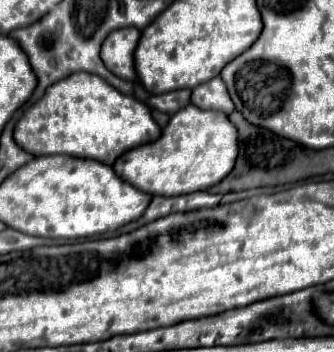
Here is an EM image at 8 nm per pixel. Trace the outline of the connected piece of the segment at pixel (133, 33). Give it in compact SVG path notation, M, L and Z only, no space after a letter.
M122 28L110 32L106 36L106 42L102 44L102 62L106 62L106 68L114 70L118 78L130 78L130 82L136 84L136 98L144 100L150 94L146 94L134 78L134 50L138 40L140 40L138 28Z

